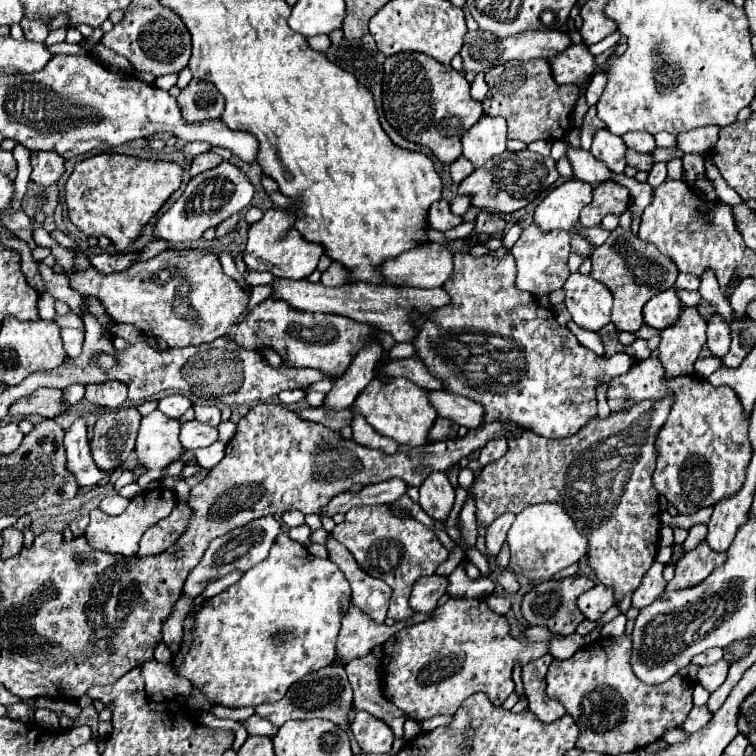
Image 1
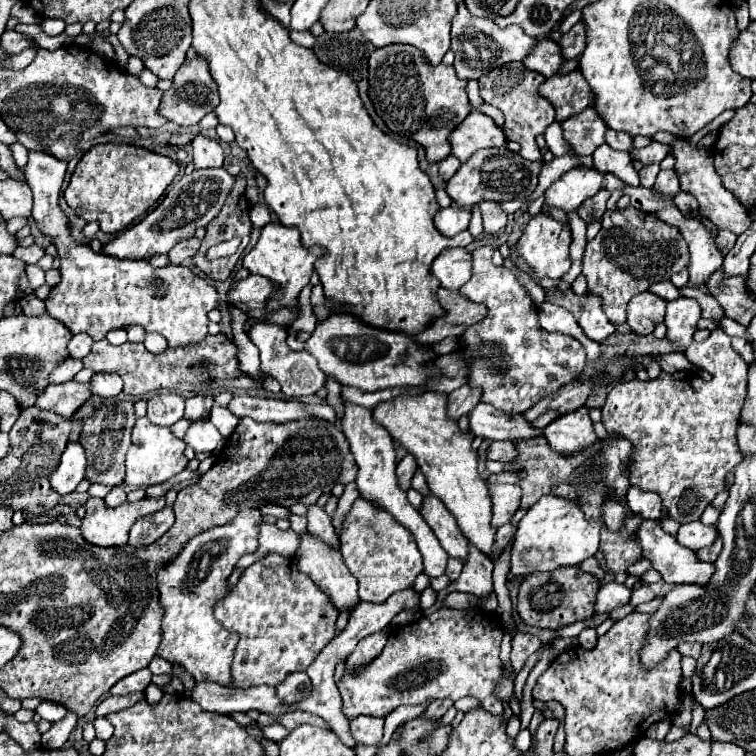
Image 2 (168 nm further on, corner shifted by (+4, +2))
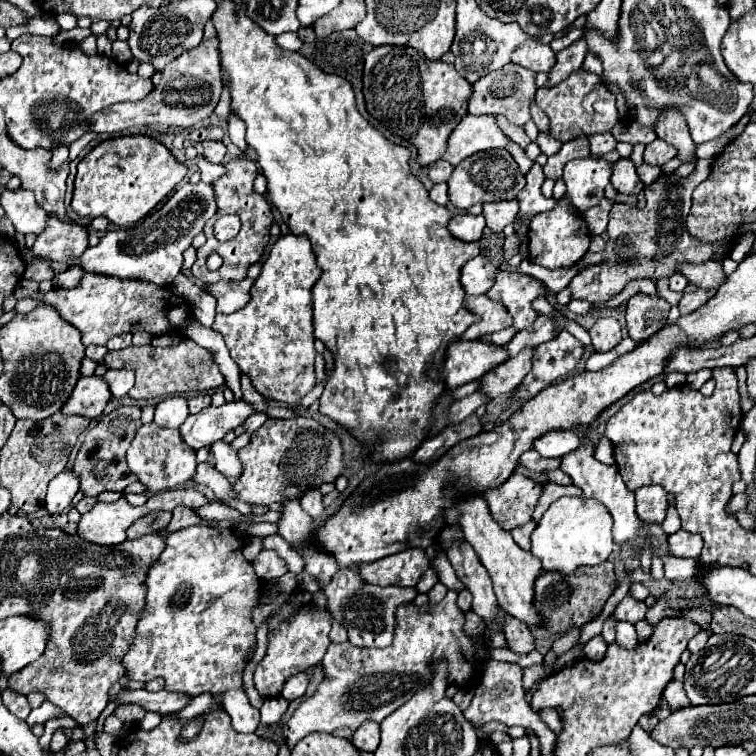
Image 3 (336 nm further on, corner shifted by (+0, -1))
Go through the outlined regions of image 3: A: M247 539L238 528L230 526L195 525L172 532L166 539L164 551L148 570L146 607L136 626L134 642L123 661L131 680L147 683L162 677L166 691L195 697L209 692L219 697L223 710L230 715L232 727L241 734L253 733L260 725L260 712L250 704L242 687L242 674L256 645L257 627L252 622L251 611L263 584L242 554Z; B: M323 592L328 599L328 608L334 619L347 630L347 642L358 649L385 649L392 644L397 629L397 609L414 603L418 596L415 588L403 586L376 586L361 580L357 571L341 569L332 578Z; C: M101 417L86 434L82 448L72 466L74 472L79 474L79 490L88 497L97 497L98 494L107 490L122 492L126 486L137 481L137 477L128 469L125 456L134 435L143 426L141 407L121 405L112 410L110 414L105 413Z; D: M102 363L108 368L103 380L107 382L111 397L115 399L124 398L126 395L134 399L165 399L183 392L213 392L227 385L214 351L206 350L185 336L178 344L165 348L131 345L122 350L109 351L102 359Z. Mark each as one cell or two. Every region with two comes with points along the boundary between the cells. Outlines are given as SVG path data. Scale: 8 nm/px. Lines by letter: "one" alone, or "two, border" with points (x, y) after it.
A: one
B: one
C: one
D: two, border (108, 369), (127, 368), (134, 374), (134, 382), (128, 394)

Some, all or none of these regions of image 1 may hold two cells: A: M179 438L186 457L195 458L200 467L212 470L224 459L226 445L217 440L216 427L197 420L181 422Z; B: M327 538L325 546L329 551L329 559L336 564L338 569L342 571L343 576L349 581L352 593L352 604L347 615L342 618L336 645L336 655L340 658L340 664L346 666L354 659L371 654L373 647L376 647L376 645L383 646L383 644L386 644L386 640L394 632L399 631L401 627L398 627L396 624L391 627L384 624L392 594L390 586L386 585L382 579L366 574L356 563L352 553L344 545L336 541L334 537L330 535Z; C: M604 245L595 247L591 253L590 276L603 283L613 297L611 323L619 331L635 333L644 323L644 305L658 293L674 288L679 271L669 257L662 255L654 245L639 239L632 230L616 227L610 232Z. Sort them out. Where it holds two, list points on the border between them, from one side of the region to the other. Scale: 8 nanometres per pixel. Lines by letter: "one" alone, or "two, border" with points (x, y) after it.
A: two, border (216, 440), (206, 446), (191, 448), (185, 451)
B: two, border (352, 604), (369, 618), (383, 624)
C: one

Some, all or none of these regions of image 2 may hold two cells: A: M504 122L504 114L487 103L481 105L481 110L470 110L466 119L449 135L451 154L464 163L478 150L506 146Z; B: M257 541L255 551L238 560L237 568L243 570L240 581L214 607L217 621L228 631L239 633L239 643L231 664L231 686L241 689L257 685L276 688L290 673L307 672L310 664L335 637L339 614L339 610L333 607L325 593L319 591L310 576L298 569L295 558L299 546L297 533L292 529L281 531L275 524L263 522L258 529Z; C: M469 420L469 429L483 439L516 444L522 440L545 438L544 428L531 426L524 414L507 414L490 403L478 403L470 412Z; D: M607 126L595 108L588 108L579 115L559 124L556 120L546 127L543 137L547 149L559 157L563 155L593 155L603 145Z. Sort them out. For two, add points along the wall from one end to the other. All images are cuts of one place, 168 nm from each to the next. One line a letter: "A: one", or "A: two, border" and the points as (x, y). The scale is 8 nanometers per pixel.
A: two, border (480, 111), (487, 114), (502, 129)
B: two, border (294, 558), (282, 554), (269, 553), (254, 561), (243, 570)
C: one
D: two, border (561, 124), (562, 136), (575, 155)

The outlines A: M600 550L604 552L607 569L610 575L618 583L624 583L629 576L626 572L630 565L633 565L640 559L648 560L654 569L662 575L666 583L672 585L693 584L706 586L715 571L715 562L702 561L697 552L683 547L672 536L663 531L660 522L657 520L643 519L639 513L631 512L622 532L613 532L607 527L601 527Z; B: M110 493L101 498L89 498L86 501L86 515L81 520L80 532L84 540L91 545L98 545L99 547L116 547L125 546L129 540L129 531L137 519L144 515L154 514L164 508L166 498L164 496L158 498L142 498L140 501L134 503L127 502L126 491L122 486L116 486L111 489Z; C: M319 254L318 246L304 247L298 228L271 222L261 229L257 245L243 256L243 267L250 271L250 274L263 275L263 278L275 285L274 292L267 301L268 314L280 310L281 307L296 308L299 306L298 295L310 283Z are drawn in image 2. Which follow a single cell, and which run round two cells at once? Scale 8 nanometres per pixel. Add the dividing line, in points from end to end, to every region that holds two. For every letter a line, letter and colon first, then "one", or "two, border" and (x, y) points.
A: two, border (642, 517), (634, 531), (636, 540), (640, 545), (641, 558)
B: two, border (104, 499), (104, 502), (110, 507), (124, 501), (126, 502)
C: one

